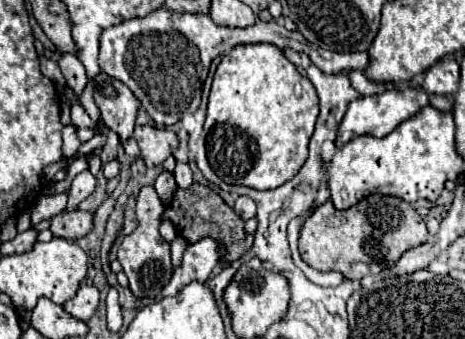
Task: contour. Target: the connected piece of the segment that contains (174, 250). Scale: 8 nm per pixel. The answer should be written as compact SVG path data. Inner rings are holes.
M177 235L171 241L171 261L173 261L173 267L181 265L181 255L187 249L187 245L189 245L189 241L185 241L185 237L181 237L181 235Z

